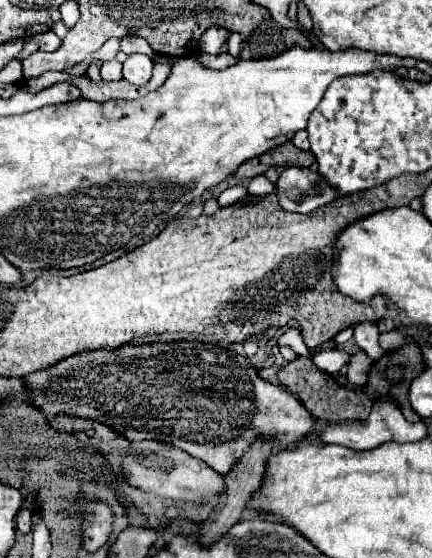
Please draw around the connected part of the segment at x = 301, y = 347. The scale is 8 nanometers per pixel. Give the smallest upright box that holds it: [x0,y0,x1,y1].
[277,328,310,357]

